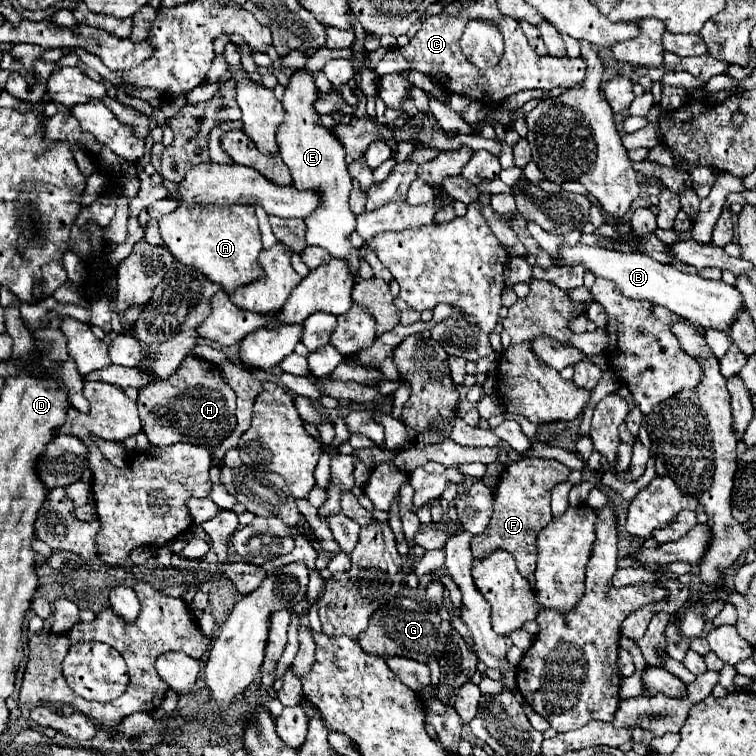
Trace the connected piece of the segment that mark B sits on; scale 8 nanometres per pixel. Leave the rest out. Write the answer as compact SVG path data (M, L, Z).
M582 243L576 245L560 245L558 247L558 259L562 261L562 265L566 267L576 267L576 265L584 265L588 273L592 273L594 277L602 277L614 283L614 287L626 295L628 299L646 299L652 301L656 305L666 307L668 311L672 311L678 317L690 319L698 325L706 327L714 327L714 329L728 329L738 311L744 309L744 299L742 293L720 281L710 281L710 279L702 279L698 275L692 273L682 273L672 265L664 265L664 263L656 263L652 257L644 255L644 253L620 253L620 251L610 251L604 247L588 247Z

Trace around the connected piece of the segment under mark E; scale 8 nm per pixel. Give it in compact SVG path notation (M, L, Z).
M296 69L282 97L286 117L284 117L284 123L276 131L278 151L280 151L282 161L288 165L292 173L292 185L296 189L300 191L318 189L320 191L320 207L304 219L308 227L306 229L308 245L320 245L332 257L348 259L352 271L358 273L356 249L348 241L348 235L356 227L354 213L348 207L352 177L348 175L348 169L346 169L344 145L340 143L340 139L336 139L336 135L332 135L332 129L318 123L320 113L314 109L316 101L318 101L318 87L314 83L314 73L310 69Z

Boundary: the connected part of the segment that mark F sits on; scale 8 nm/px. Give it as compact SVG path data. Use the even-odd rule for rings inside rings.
M520 459L510 463L498 481L494 495L494 515L486 531L472 539L472 555L482 559L494 549L506 549L516 557L518 571L532 585L536 567L536 535L552 521L550 513L550 493L558 483L568 481L570 469L556 459Z

